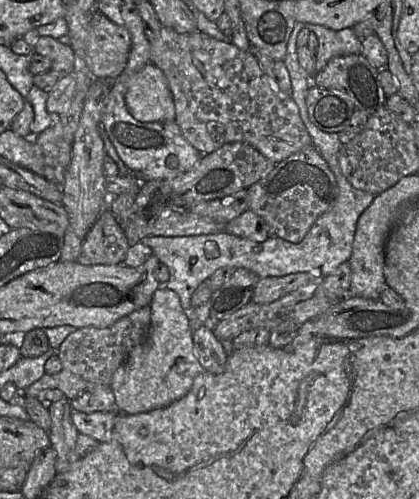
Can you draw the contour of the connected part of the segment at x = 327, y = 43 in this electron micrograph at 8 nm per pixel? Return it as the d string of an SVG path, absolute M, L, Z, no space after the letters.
M305 24L305 26L315 33L319 42L315 56L317 72L324 69L334 57L361 54L362 40L355 35L352 28L335 31L316 24Z

